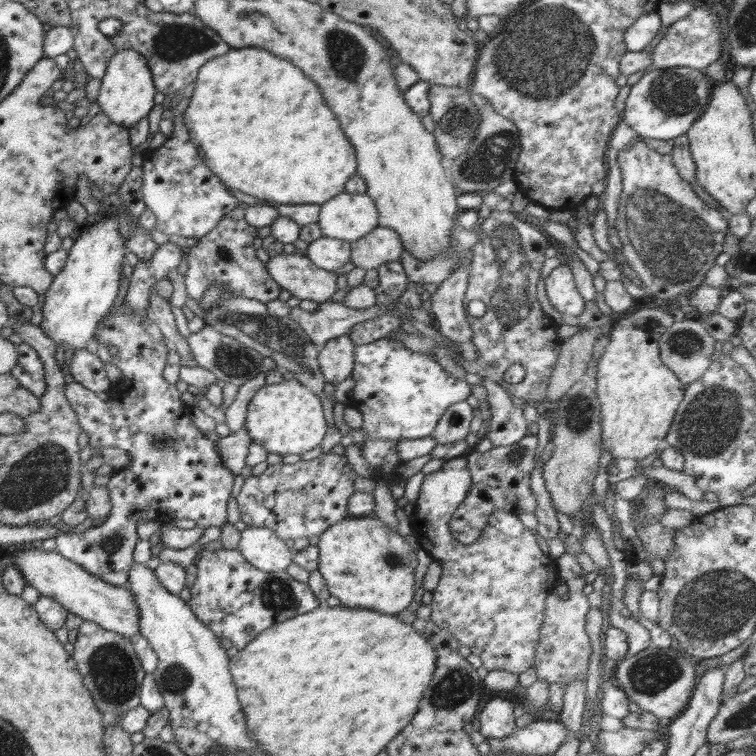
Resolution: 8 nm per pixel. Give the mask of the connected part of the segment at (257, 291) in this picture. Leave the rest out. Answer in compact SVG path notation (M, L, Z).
M236 207L225 214L208 234L197 239L186 258L188 270L183 276L188 296L196 302L202 300L206 290L218 282L224 286L224 298L250 298L267 304L278 299L282 288L267 272L266 265L257 258L254 240L258 236L258 227L246 222L245 210Z

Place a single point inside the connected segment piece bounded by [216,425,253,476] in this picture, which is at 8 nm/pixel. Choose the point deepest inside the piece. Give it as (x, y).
(234, 448)

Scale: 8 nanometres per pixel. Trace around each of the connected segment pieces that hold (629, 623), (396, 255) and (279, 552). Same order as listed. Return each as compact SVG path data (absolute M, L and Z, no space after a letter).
M613 598L610 602L610 624L620 628L627 635L629 649L627 656L635 656L638 652L646 650L651 645L652 636L650 631L646 630L638 621L622 616L618 601Z
M378 225L372 232L350 242L351 260L365 271L388 262L398 262L403 252L400 235L392 228Z
M246 527L240 533L237 550L254 567L264 572L284 571L293 562L293 555L284 539L272 529Z

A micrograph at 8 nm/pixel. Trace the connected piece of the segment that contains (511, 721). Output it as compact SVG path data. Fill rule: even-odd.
M502 698L490 699L480 712L480 733L486 738L505 738L517 728L514 705Z

